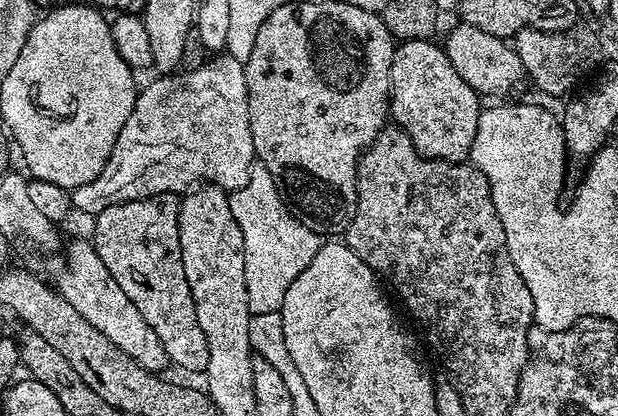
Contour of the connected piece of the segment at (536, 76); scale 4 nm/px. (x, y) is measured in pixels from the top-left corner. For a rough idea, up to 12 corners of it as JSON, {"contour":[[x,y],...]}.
{"contour":[[525,27],[513,40],[544,94],[569,96],[599,66],[590,31]]}

